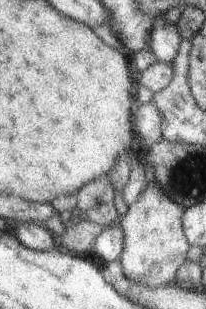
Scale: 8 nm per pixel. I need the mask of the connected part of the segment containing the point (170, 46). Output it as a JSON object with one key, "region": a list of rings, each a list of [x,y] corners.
{"region":[[[162,16],[154,19],[152,29],[150,29],[149,51],[154,55],[156,62],[172,65],[174,55],[176,55],[181,41],[175,25],[166,23]]]}

